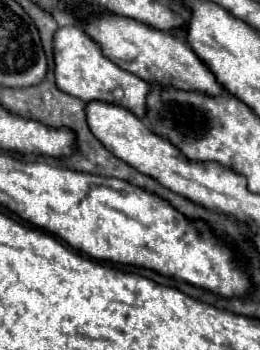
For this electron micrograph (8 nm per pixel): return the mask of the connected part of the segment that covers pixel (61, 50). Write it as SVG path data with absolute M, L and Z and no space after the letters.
M70 25L60 27L54 35L54 61L56 61L56 85L60 91L74 95L82 101L104 101L112 105L120 105L132 111L136 117L144 117L144 97L148 95L148 81L120 69L112 63L104 53L100 53L100 45L88 37L82 27Z

